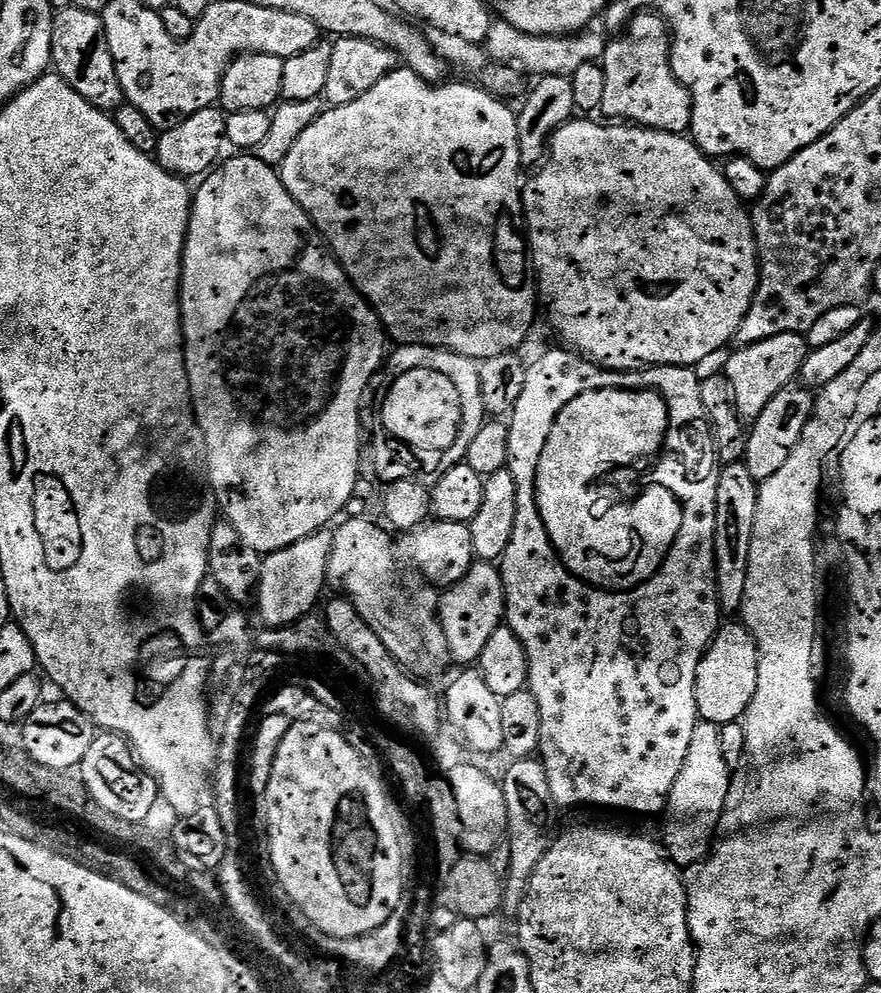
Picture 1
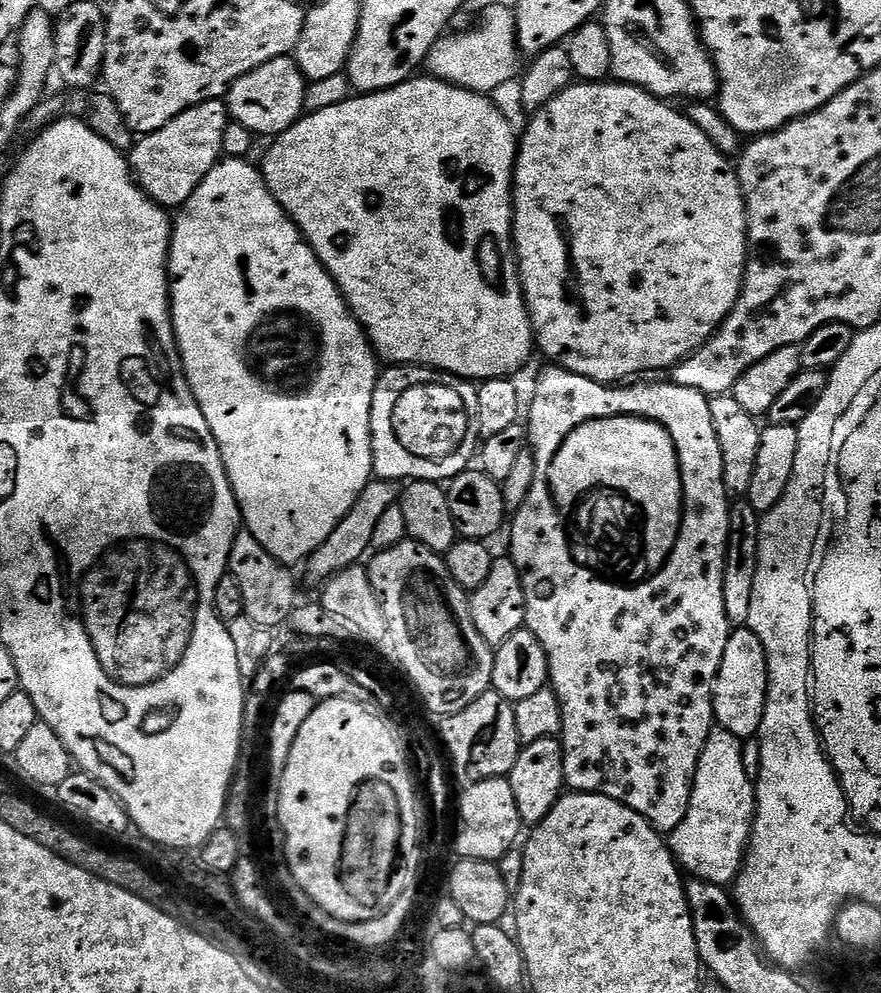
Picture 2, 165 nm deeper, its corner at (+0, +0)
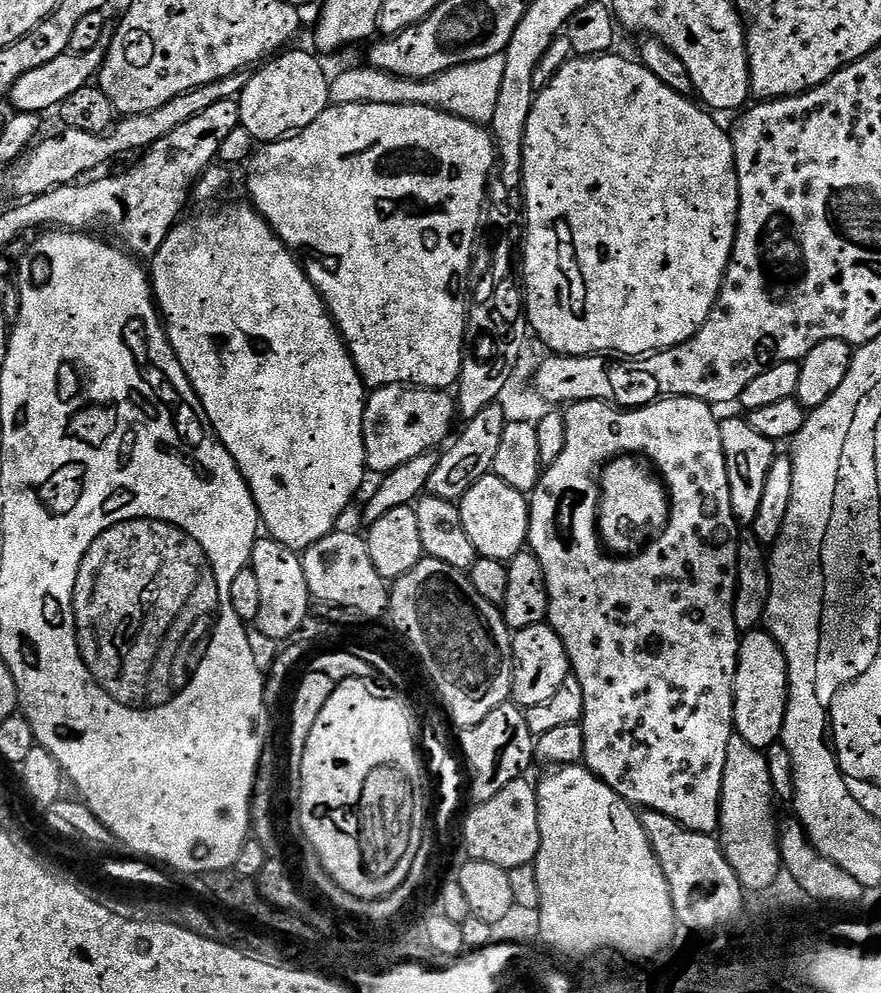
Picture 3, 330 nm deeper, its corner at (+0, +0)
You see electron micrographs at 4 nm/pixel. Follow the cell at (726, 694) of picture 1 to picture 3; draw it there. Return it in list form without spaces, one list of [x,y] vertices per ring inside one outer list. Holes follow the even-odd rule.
[[[753,630],[741,635],[738,670],[734,678],[734,722],[735,735],[741,736],[752,747],[767,750],[784,735],[784,723],[788,710],[788,663],[782,646],[778,644],[771,632]]]

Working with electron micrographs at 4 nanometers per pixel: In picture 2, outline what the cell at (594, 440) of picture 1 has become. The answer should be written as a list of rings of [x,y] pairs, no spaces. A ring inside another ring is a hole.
[[[647,415],[598,418],[580,424],[550,462],[548,481],[556,507],[563,510],[576,492],[584,492],[588,484],[600,484],[600,480],[616,484],[616,488],[628,488],[648,508],[648,564],[663,568],[676,545],[684,510],[684,483],[670,434]]]

